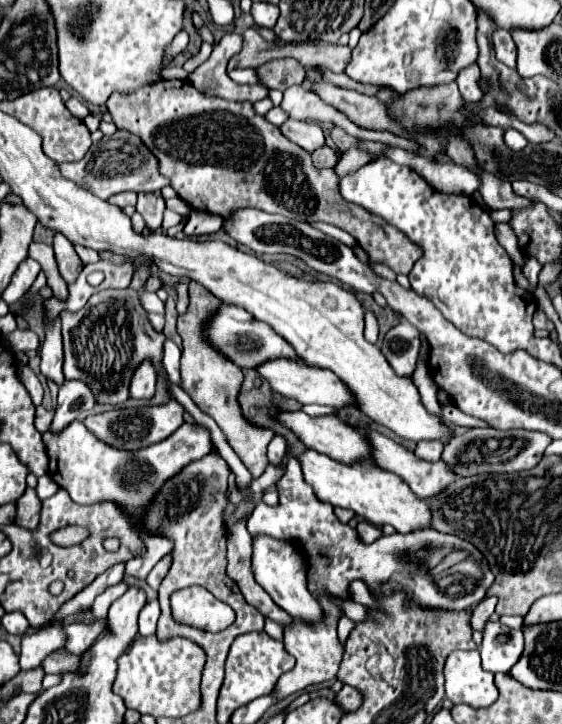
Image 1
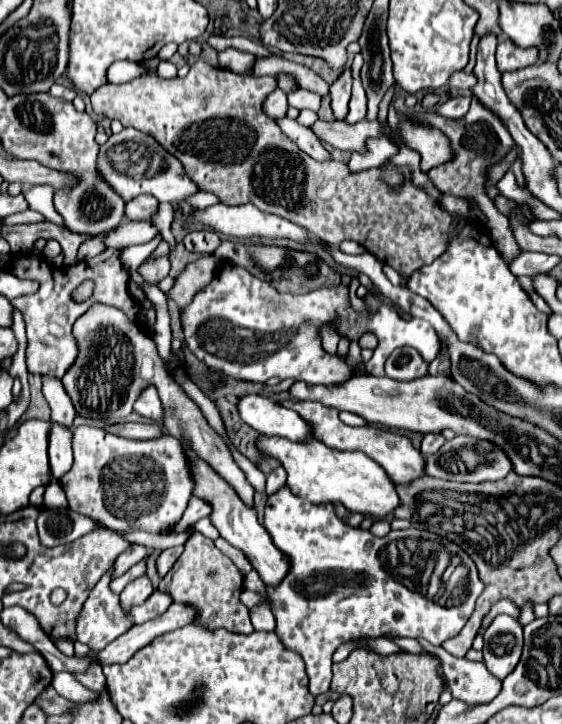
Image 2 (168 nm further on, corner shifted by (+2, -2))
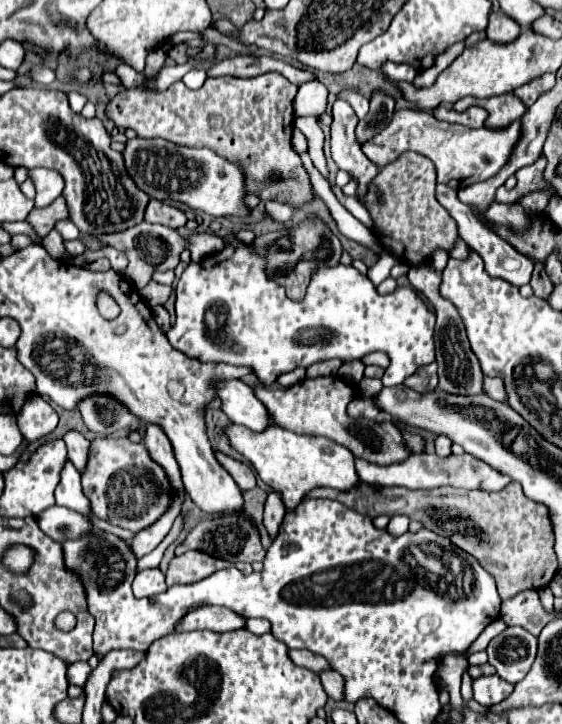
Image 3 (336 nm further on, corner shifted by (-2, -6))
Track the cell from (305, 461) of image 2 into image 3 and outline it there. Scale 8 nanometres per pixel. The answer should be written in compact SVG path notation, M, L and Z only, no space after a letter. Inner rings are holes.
M237 424L227 428L227 438L231 446L255 466L259 478L283 494L287 510L293 510L315 488L351 490L353 486L363 484L361 478L357 478L357 470L353 468L355 456L351 450L345 450L345 446L337 446L327 438L299 436L281 426L269 426L265 432L253 432Z

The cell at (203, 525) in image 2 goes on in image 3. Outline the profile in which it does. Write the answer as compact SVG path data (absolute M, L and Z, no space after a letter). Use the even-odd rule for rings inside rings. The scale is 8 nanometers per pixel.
M49 506L49 510L43 510L37 516L37 522L41 530L59 544L65 542L65 538L81 538L81 534L87 534L87 530L93 528L83 514L65 506Z

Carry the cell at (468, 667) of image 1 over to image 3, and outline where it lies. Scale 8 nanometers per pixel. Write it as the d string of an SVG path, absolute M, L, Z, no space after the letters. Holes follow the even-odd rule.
M497 674L479 676L473 680L473 700L477 700L481 706L493 706L505 700L511 692L513 686L503 678L499 678Z

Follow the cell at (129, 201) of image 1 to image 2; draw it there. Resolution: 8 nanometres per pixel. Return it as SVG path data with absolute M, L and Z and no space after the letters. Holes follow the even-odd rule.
M141 194L139 198L133 198L131 202L127 202L125 206L125 214L129 220L149 220L151 216L157 214L157 210L159 210L157 198L149 194Z

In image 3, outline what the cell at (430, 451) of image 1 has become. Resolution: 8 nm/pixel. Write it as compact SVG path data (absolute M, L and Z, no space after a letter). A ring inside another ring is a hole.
M437 436L435 438L435 454L437 456L449 456L451 454L451 440L447 436Z

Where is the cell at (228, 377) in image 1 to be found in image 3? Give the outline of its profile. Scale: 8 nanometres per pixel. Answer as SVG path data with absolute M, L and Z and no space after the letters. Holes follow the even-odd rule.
M151 280L145 288L139 290L139 294L141 294L141 298L143 298L147 304L155 306L155 304L165 304L165 302L167 302L167 298L169 298L169 294L171 294L171 288L169 288L169 286L161 286L161 284L157 284L157 282Z

